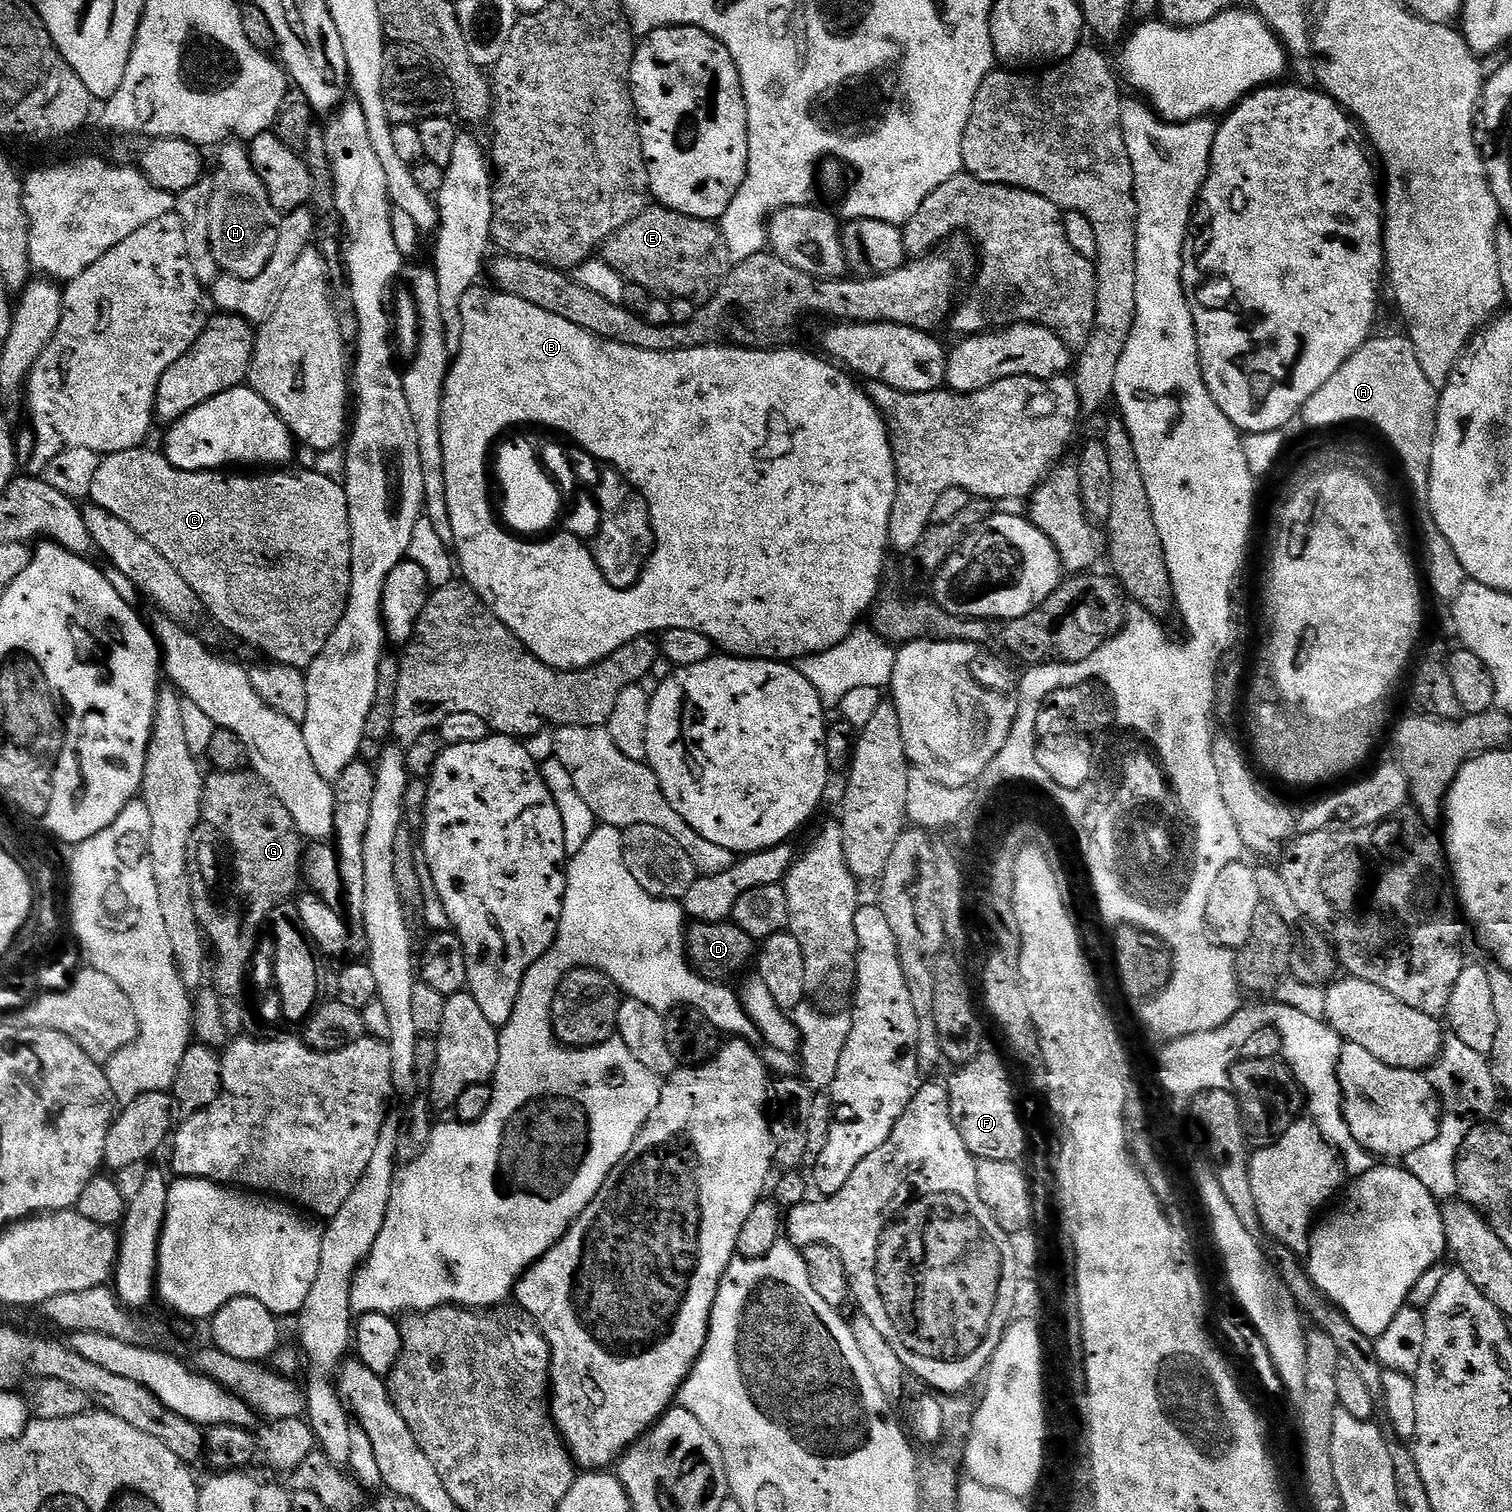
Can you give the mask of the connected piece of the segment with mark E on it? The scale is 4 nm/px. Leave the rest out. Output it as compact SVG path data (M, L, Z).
M649 206L622 230L614 233L602 245L602 259L629 284L642 286L654 298L664 302L685 300L703 306L716 296L716 292L732 273L734 257L726 246L726 236L719 223L687 216L663 206Z

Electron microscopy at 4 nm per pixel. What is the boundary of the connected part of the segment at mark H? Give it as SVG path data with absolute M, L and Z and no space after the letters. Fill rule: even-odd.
M225 142L219 145L218 152L220 165L210 176L210 246L221 273L239 280L258 278L258 274L266 270L274 246L278 246L282 216L274 210L270 194L266 194L266 186L262 186L262 178L258 178L252 166L249 149L240 142Z

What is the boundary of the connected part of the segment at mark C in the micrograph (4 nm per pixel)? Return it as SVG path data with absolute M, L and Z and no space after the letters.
M143 447L122 450L121 452L109 452L101 459L98 472L94 475L87 499L91 503L102 506L114 514L114 518L122 518L130 530L142 534L182 578L186 578L190 590L198 594L198 598L204 603L205 613L213 616L226 631L240 640L245 640L252 648L265 652L269 661L286 666L294 666L301 670L307 670L322 654L334 626L342 618L348 601L350 590L350 574L352 573L352 539L350 538L350 510L346 502L346 490L339 479L331 480L320 472L284 472L288 470L268 470L265 476L231 476L228 470L214 472L187 472L178 470L159 451L144 452Z

